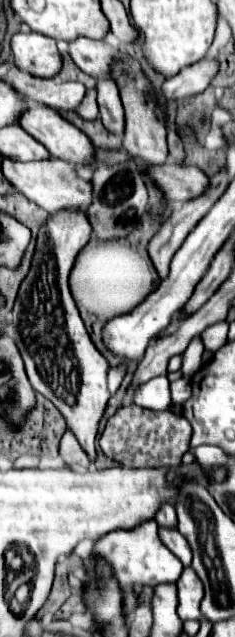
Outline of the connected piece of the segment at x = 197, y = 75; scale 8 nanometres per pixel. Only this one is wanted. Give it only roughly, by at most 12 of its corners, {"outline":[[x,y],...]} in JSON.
{"outline":[[205,58],[167,78],[163,100],[199,94],[219,72],[217,58]]}

